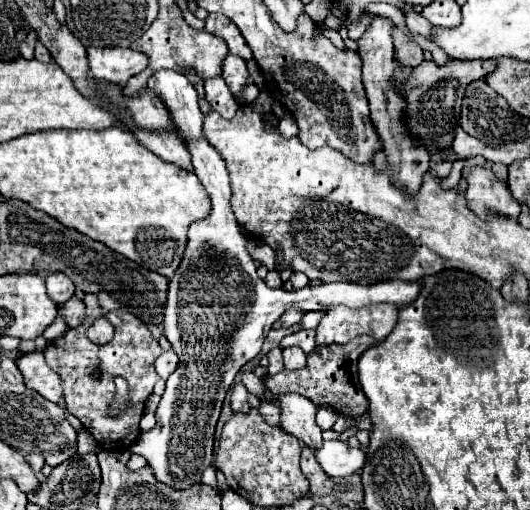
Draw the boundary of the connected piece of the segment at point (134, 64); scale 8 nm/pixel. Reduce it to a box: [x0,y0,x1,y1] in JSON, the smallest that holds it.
[89,47,149,87]

